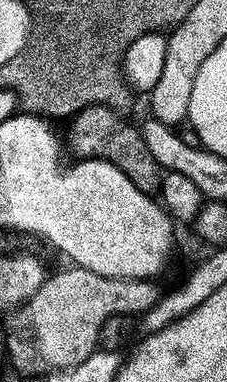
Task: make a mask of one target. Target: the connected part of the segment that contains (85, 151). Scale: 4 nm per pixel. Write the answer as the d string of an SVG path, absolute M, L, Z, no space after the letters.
M90 106L81 112L77 112L70 119L67 134L65 130L65 142L76 159L100 158L103 162L111 162L133 184L137 184L146 194L154 195L161 186L161 169L157 160L153 158L149 148L143 139L143 131L138 125L130 126L124 115L113 108L104 106Z

